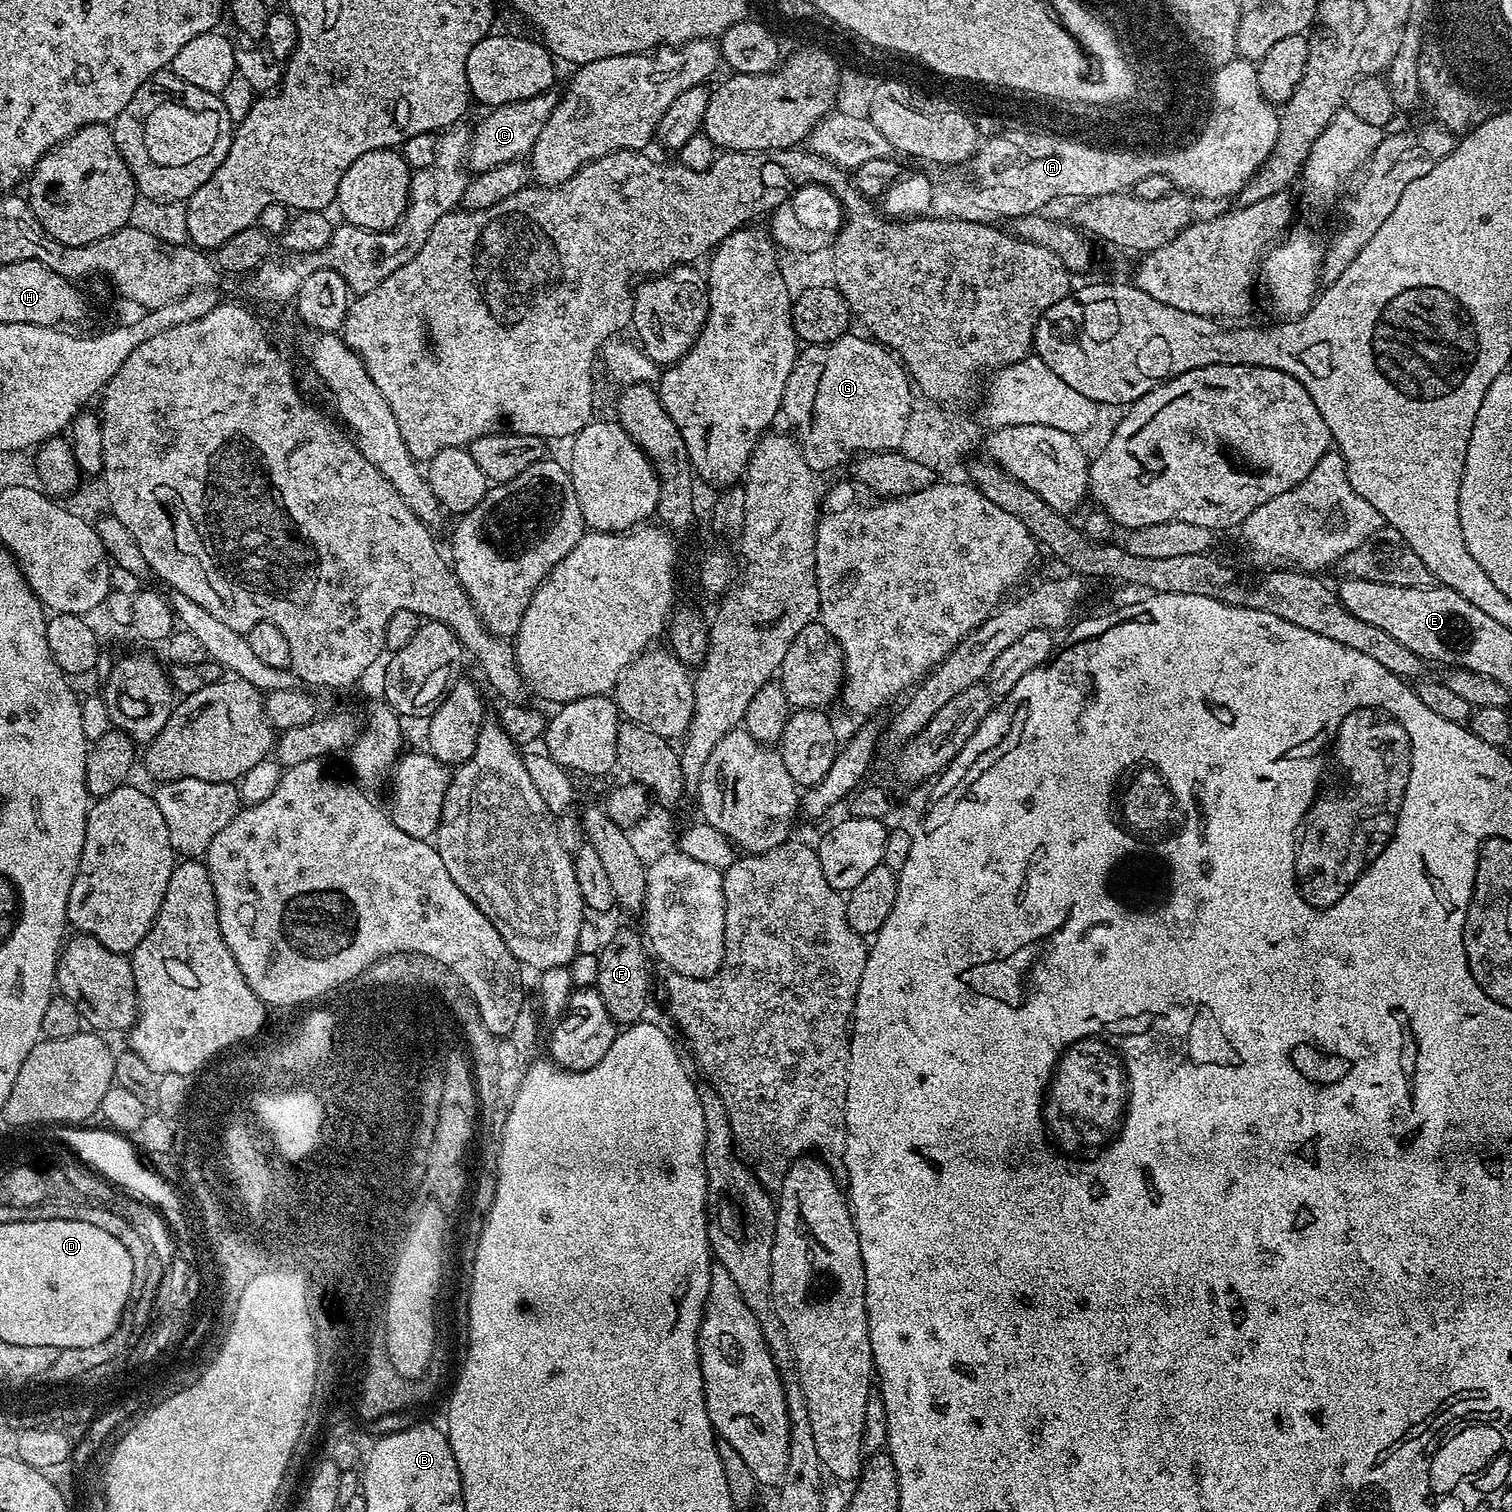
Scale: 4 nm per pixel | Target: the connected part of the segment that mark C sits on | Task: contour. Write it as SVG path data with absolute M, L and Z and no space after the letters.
M554 88L534 95L533 98L522 99L520 102L503 104L486 112L486 116L479 122L470 134L468 149L468 164L475 172L485 172L494 166L508 164L512 160L527 157L538 140L542 128L550 114L557 108L561 100L561 93Z

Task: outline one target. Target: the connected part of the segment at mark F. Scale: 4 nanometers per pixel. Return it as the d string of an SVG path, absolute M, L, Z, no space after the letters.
M639 927L636 928L618 929L605 942L604 949L601 950L600 957L596 960L596 981L594 981L594 987L600 993L610 1018L617 1026L638 1024L645 1019L644 1011L648 1008L648 991L652 988L652 976L648 973L648 956L650 960L650 952L646 947L646 940L642 935L641 929Z

